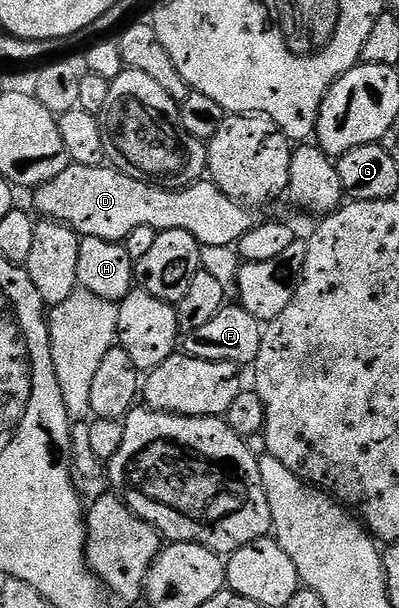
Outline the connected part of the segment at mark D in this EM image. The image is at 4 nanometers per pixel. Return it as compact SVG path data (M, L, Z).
M72 163L57 175L57 179L49 179L49 183L38 186L34 193L34 212L40 218L59 221L80 238L123 243L129 231L136 227L153 227L157 231L189 231L200 246L223 249L226 245L234 246L257 224L256 218L251 218L252 210L248 206L238 205L207 179L197 181L187 189L162 189L141 183L114 167L85 167Z

